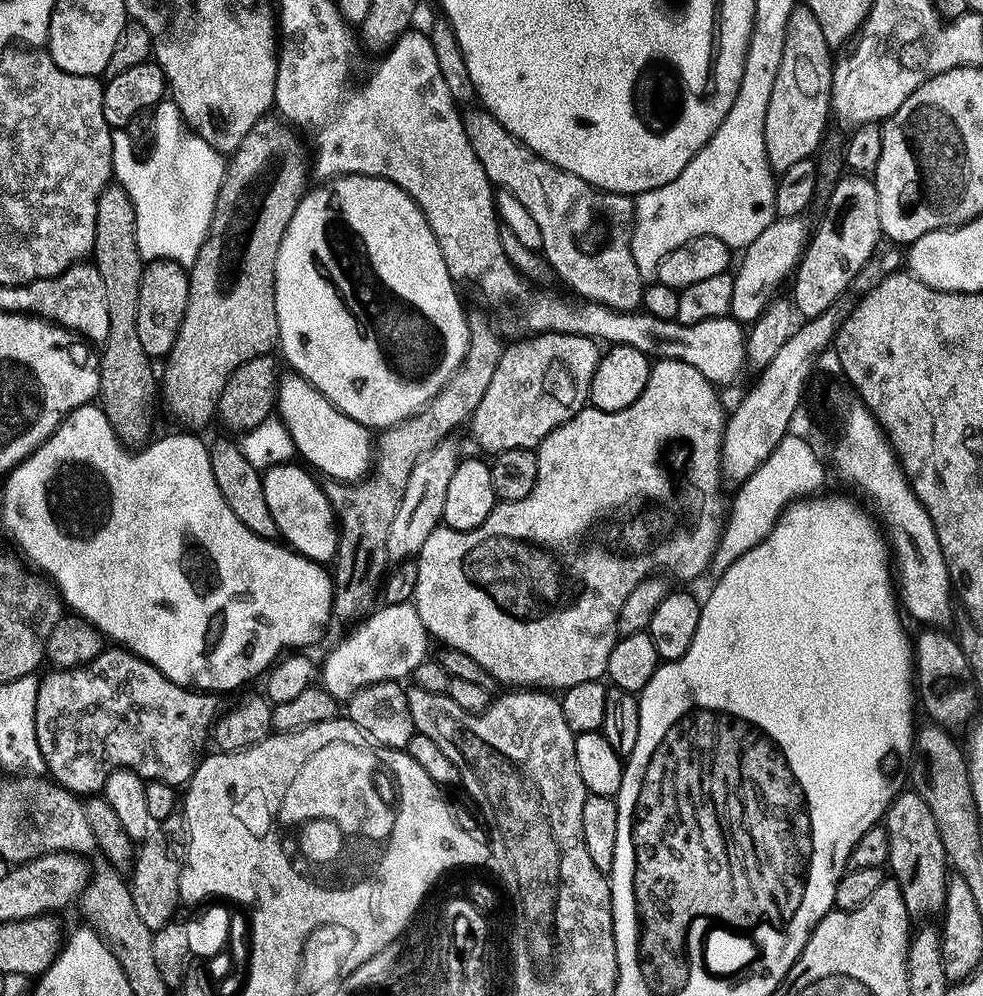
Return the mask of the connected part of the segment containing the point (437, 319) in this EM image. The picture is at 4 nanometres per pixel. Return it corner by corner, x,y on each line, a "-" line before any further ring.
338,176
329,179
327,184
328,188
316,188
313,192
311,189
307,194
300,197
300,204
294,210
294,218
290,222
290,226
282,238
282,246
278,250
278,258
276,259
276,313
278,314
278,322
280,323
278,348
279,351
284,351
284,356
288,359
289,366
292,367
289,369
291,369
295,375
303,376
304,379
309,380
335,408
342,410
347,416
354,418
369,430
383,430
392,427
394,424
400,424
402,421
408,420
416,415
417,412
427,408
428,405
431,404
432,399
443,390
445,384
456,375
456,371
460,369
460,363
464,360
464,355
468,352
470,320
464,317
464,308
460,305
459,294
456,293
457,285
454,283
451,274
446,270
444,255
438,246
438,242
434,238
434,234
430,230
430,226
426,222
426,218
420,213
420,207
416,205
397,184
392,184
388,180
383,180
377,176

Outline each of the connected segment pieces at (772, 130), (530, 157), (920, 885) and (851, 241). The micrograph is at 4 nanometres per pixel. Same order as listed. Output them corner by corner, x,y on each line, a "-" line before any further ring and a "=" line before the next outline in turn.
797,2
786,22
782,63
778,66
778,78
774,78
774,90
770,90
770,106
766,106
764,141
766,158
773,173
790,170
790,166
813,159
821,151
826,140
824,131
828,128
828,112
830,116
833,111
832,56
833,49
828,47
826,37
822,35
822,26
818,26
814,10
=
476,106
465,111
463,118
466,138
470,138
470,146
474,146
474,154
478,154
478,162
482,162
482,170
486,170
488,180
497,189
514,194
514,198
518,198
518,202
530,210
534,222
538,222
538,230
542,230
542,256
553,273
557,277
560,275
578,295
584,296
580,298
585,301
605,304
607,308
615,308
618,312
639,309
646,280
641,276
632,253
633,197
623,192
598,189
582,178
546,162
546,158
530,150
522,141
514,139
483,107
=
901,791
892,801
886,813
886,828
896,832
894,851
890,856
892,868
897,872
900,889
904,891
903,907
912,912
936,912
944,907
944,896
948,893
949,865
946,863
946,840
940,837
942,826
924,799
915,791
=
841,175
832,187
826,208
828,210
816,232
814,228
811,233
791,281
790,299
804,318
822,314
828,308
836,308
836,299
851,289
859,272
869,267
868,259
875,254
876,247
882,241
876,185
867,175

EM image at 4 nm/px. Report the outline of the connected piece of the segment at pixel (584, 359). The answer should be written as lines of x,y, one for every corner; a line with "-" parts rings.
542,332
528,334
520,339
524,340
516,340
509,348
507,345
501,351
498,370
494,370
494,378
490,378
490,386
486,386
482,402
478,402
470,417
472,436
476,439
477,446
487,454
515,448
535,450
555,428
577,416
589,403
590,382
602,355
601,349
596,349
597,341
593,337
571,336
565,332

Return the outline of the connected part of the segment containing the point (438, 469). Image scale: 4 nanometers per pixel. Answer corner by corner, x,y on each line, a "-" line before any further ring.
444,442
434,451
427,452
414,466
410,482
406,482
406,490
402,494
402,506
398,506
398,514
394,514
394,526
390,526
388,555
393,561
400,562
405,558
415,557
422,550
422,542
430,538
434,529
441,527
446,490
450,486
450,478
454,478
457,463
458,455
456,456
455,450
448,442

